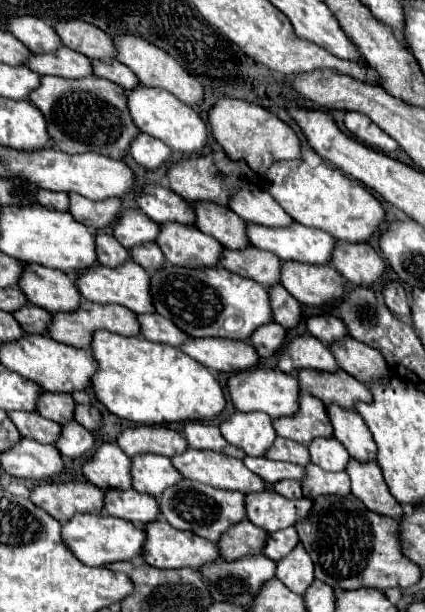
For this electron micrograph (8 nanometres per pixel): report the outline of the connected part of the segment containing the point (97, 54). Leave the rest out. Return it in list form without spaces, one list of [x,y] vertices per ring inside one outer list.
[[[73,19],[67,23],[57,23],[55,31],[61,37],[63,45],[87,55],[89,59],[103,61],[103,59],[117,57],[117,47],[113,39],[91,23]]]

